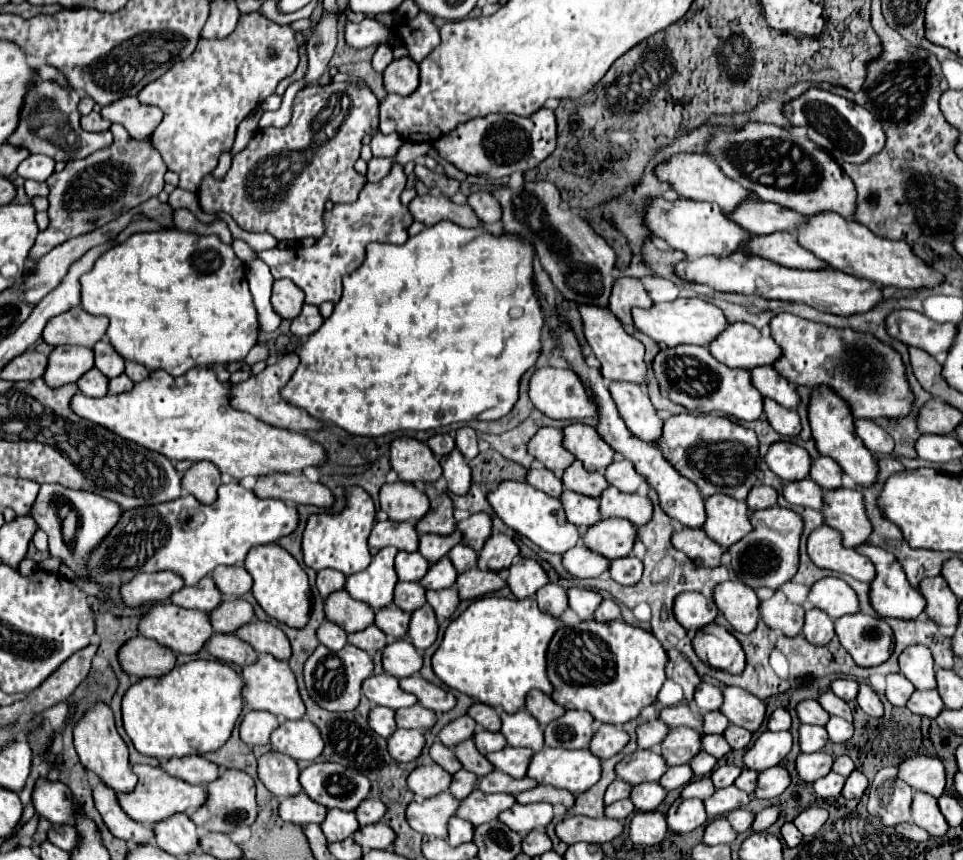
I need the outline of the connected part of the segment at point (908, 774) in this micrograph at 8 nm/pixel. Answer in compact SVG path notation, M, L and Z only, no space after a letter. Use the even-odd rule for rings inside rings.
M911 757L899 765L899 777L913 789L941 797L945 791L945 767L935 757Z

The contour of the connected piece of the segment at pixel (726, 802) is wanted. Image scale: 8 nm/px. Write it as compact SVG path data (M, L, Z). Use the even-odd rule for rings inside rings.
M731 785L731 787L725 787L725 789L717 789L715 797L709 797L705 801L705 809L707 809L707 815L711 819L715 819L715 817L721 817L721 815L727 815L733 809L747 807L749 801L751 799L749 799L747 793L743 793L741 789Z

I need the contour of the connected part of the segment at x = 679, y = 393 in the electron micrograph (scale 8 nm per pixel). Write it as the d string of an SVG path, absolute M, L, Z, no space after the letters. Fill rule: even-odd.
M677 345L661 349L653 361L655 377L671 401L687 407L695 413L721 411L723 415L737 417L741 421L755 421L763 415L763 395L753 387L751 375L745 369L731 369L717 361L707 347Z

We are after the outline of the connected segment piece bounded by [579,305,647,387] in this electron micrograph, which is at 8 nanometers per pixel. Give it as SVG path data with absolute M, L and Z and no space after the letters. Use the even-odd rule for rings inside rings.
M581 305L579 311L583 317L583 331L585 331L587 343L591 345L595 357L601 361L601 375L607 381L629 381L629 383L647 387L647 365L643 361L643 355L645 355L643 343L627 335L619 319L609 309Z

